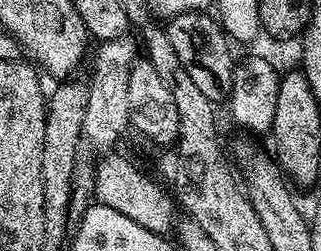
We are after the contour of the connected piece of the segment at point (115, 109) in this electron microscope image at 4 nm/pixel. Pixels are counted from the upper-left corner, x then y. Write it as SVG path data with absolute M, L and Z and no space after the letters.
M124 38L124 39L120 39L120 40L107 41L105 43L100 43L97 46L99 48L97 50L97 57L95 57L93 60L93 78L91 80L88 79L88 82L87 82L88 90L89 90L89 101L87 102L86 113L83 117L83 124L82 124L82 137L83 137L84 143L86 145L89 143L90 146L93 148L105 148L105 149L101 149L101 150L112 149L109 147L111 147L112 144L115 143L116 140L119 139L120 136L124 134L125 128L128 129L130 127L129 103L127 102L127 78L129 77L129 72L132 70L134 63L138 59L138 56L139 56L138 45L137 44L136 44L136 46L133 45L130 40L131 39L129 39L129 38Z

